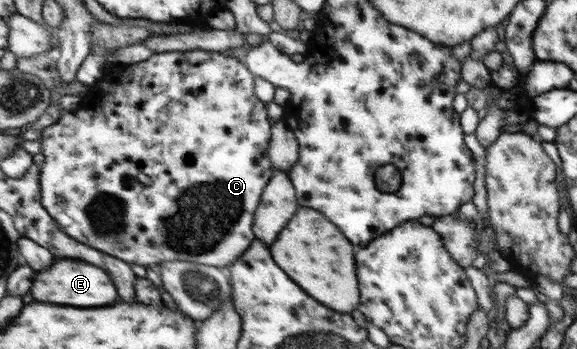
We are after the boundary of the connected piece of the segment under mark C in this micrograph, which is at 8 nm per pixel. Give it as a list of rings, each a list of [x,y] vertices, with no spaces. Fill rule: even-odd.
[[[194,49],[193,51],[169,51],[167,53],[159,52],[155,53],[155,55],[147,59],[147,61],[128,65],[116,64],[109,69],[106,75],[107,77],[105,77],[105,79],[101,79],[99,82],[99,87],[101,87],[101,89],[99,89],[99,95],[97,95],[97,101],[99,101],[99,105],[97,105],[97,113],[99,113],[99,115],[103,113],[103,115],[105,115],[105,121],[103,121],[103,119],[101,119],[101,121],[89,121],[89,123],[87,123],[87,127],[85,127],[85,119],[79,119],[79,110],[77,110],[75,113],[67,113],[64,111],[63,115],[59,117],[59,120],[44,128],[41,145],[42,153],[45,158],[40,175],[40,184],[42,185],[42,204],[44,205],[44,208],[53,216],[53,219],[57,220],[58,226],[68,236],[73,237],[73,239],[76,239],[77,241],[86,243],[99,251],[119,257],[119,259],[123,259],[123,261],[129,261],[129,263],[139,263],[139,265],[145,265],[145,267],[155,267],[155,265],[159,265],[159,263],[162,264],[163,262],[167,261],[185,260],[188,262],[197,262],[200,264],[212,265],[226,269],[232,263],[235,263],[239,258],[241,258],[245,251],[251,247],[251,243],[255,241],[255,235],[253,235],[253,219],[255,219],[259,204],[262,201],[263,192],[266,189],[267,184],[270,182],[275,170],[270,158],[270,152],[268,151],[272,138],[272,127],[274,125],[271,125],[269,122],[270,118],[269,115],[267,115],[267,105],[264,101],[260,101],[259,97],[255,95],[254,73],[249,67],[247,67],[244,59],[227,56],[227,53]],[[143,175],[145,175],[145,177],[149,177],[149,181],[151,181],[149,185],[141,181],[141,177],[143,177]]]

